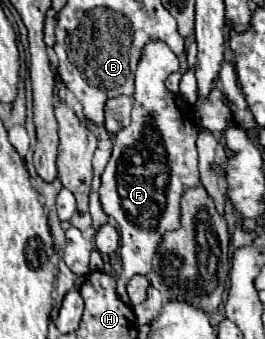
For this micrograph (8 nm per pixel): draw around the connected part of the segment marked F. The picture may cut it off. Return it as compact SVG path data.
M150 42L144 48L140 64L136 68L136 92L132 106L132 122L116 134L112 158L102 172L102 184L98 188L102 210L116 220L120 228L120 258L124 264L124 272L118 277L116 291L121 300L131 306L126 285L132 276L146 276L152 270L152 258L162 242L164 232L180 228L180 202L186 190L200 186L200 170L198 170L198 124L194 116L194 108L186 104L180 94L170 92L164 86L168 74L178 70L178 58L168 50L164 42Z

